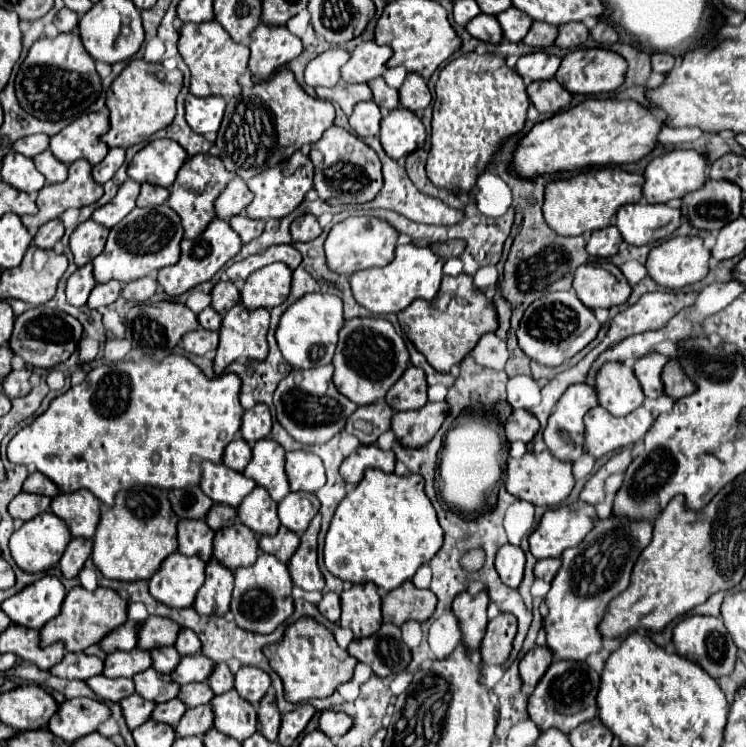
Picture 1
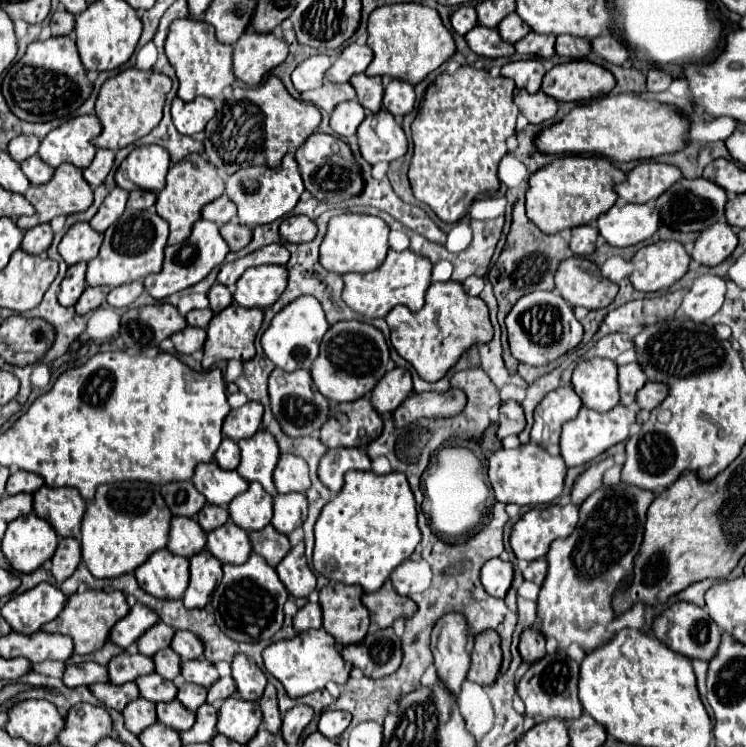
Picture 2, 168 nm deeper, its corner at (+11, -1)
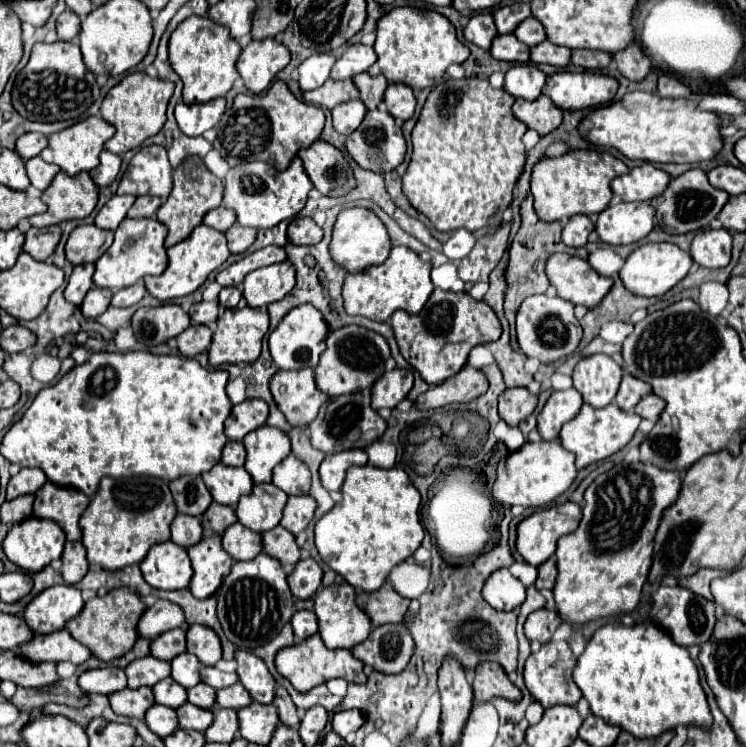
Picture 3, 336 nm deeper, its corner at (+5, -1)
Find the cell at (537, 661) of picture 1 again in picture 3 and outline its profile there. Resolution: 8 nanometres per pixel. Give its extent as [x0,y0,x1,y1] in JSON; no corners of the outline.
[524,607,562,643]

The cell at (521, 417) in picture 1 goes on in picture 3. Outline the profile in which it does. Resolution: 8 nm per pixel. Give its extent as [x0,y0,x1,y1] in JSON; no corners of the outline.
[498,387,538,427]

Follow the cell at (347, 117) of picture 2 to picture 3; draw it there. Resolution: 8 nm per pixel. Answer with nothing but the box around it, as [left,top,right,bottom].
[332,99,366,135]

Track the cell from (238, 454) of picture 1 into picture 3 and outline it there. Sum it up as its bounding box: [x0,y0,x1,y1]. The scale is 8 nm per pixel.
[222,441,246,467]

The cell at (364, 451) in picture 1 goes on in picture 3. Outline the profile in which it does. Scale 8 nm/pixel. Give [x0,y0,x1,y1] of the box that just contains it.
[320,451,366,491]

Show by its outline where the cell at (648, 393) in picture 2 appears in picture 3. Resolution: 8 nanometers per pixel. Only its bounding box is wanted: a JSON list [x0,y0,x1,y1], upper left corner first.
[634,393,664,423]

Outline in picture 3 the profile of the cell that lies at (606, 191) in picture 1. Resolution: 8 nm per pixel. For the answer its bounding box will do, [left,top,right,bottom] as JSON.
[532,149,628,221]

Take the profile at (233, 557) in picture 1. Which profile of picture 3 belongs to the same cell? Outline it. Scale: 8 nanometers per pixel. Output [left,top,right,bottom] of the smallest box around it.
[222,523,262,561]

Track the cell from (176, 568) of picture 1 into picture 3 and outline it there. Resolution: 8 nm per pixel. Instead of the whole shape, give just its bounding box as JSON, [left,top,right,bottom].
[140,541,192,591]

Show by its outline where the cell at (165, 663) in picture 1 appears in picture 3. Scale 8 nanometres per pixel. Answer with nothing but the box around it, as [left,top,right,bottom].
[170,653,200,689]

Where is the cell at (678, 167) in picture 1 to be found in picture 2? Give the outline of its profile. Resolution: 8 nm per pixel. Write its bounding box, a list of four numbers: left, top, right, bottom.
[616,163,682,203]

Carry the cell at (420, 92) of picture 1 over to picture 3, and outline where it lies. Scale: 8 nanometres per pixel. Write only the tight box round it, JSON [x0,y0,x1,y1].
[384,83,416,121]

